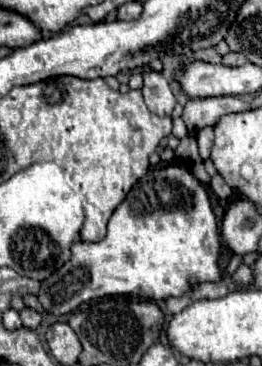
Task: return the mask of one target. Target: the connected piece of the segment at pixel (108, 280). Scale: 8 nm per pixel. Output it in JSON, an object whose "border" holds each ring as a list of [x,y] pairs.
{"border":[[[184,166],[152,168],[144,178],[140,178],[132,186],[128,196],[114,210],[108,222],[108,232],[100,242],[76,240],[72,244],[70,262],[66,262],[66,266],[56,270],[50,278],[42,282],[38,300],[50,314],[68,314],[82,302],[110,294],[132,294],[146,300],[166,300],[172,296],[178,298],[184,296],[194,284],[224,280],[242,264],[242,256],[236,254],[223,273],[218,268],[218,254],[220,254],[220,234],[208,200],[208,192],[200,184],[200,180],[196,180]]]}

